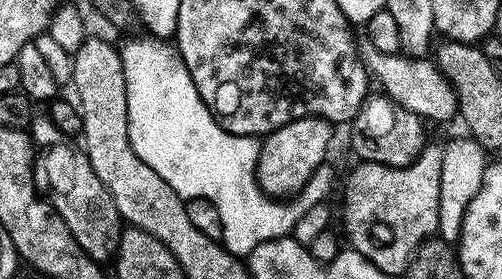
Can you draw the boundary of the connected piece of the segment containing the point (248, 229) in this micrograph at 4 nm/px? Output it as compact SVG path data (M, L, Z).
M136 37L122 45L124 58L124 78L126 79L126 107L128 108L128 141L132 150L159 177L166 179L169 187L182 199L205 197L214 207L218 207L218 215L222 215L224 235L222 244L235 257L243 258L258 243L273 241L279 237L289 236L295 224L302 219L310 207L320 202L327 202L336 177L331 162L325 161L316 168L316 173L299 193L291 199L273 199L260 190L256 181L256 164L260 158L261 142L255 137L240 137L236 133L228 133L213 117L211 111L204 106L204 100L192 82L190 71L180 57L175 44L155 41L152 37Z

